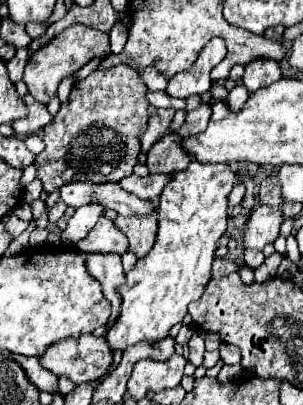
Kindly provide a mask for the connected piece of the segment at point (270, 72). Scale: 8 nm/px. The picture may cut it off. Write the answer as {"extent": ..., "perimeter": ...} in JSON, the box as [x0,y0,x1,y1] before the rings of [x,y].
{"extent":[244,60,282,92],"perimeter":[[[254,60],[250,64],[246,64],[246,72],[244,72],[244,86],[248,88],[248,92],[256,92],[264,86],[274,84],[276,80],[282,78],[282,70],[278,66],[278,62],[274,60]]]}

